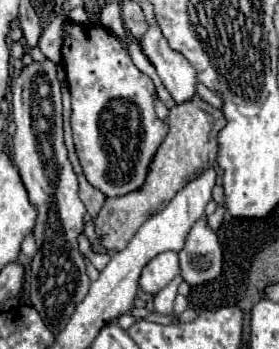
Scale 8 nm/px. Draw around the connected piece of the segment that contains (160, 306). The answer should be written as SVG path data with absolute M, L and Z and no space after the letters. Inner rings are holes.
M177 275L177 277L171 281L171 285L167 285L163 291L159 291L159 293L155 295L155 311L157 311L157 313L173 315L173 299L175 299L175 295L177 295L177 287L179 287L181 281L183 281L183 279Z

